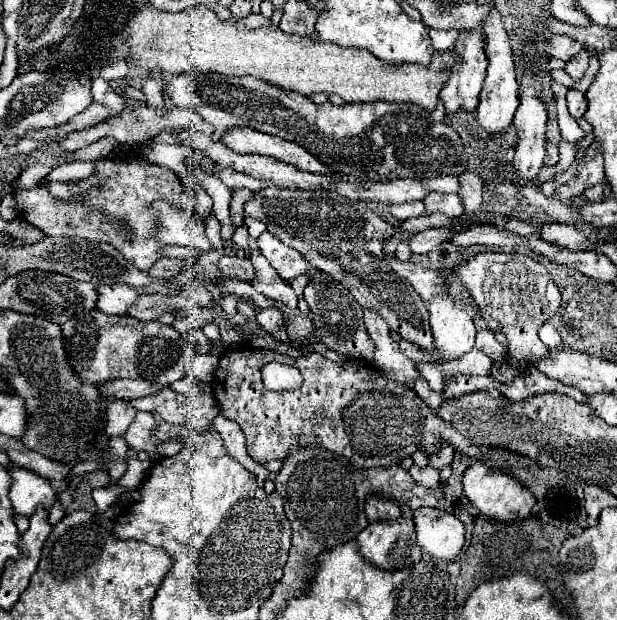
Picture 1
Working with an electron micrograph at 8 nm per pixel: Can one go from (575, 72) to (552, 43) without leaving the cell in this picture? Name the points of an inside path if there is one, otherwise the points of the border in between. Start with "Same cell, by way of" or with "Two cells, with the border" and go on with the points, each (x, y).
Two cells, with the border (566, 62), (570, 61), (570, 59), (572, 59), (574, 55), (577, 55), (580, 51), (584, 50)

